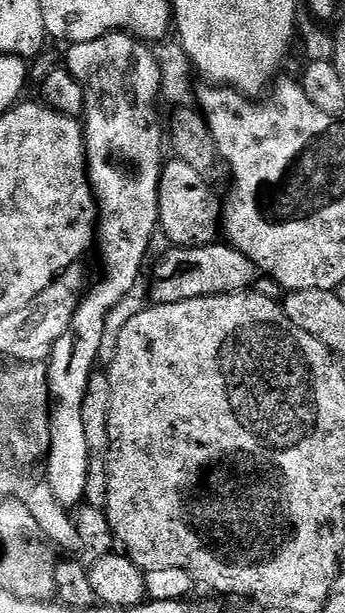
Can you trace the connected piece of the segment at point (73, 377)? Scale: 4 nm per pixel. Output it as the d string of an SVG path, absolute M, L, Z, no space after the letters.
M111 32L106 36L95 38L94 41L85 41L82 44L74 44L70 47L69 53L63 56L64 67L69 69L69 73L81 83L82 88L85 89L85 114L83 117L83 127L85 130L85 161L89 167L89 185L93 187L93 196L97 199L97 219L99 221L95 229L95 248L96 251L101 251L101 281L97 285L90 287L85 295L81 298L81 303L78 304L75 314L71 318L71 326L69 331L63 334L63 338L59 338L59 342L55 342L53 347L53 354L49 357L47 363L49 366L49 405L50 414L50 430L51 430L51 444L47 459L44 461L45 467L44 479L49 484L51 491L55 494L55 498L61 503L66 510L73 510L78 507L85 499L85 487L87 486L87 470L89 469L89 443L87 442L87 430L83 430L83 398L85 391L89 385L89 379L93 377L95 369L98 367L97 355L101 352L101 347L107 343L105 334L105 327L107 326L107 314L111 314L111 310L119 304L120 299L127 298L127 294L131 294L131 290L138 287L141 276L141 267L145 264L145 255L149 252L149 247L153 244L153 235L158 235L159 232L159 213L157 210L157 191L159 190L159 182L161 181L161 170L163 167L163 159L161 160L161 120L157 117L157 104L159 105L159 97L161 95L161 75L159 74L159 66L157 59L153 56L153 48L148 43L142 42L136 36L127 32Z

